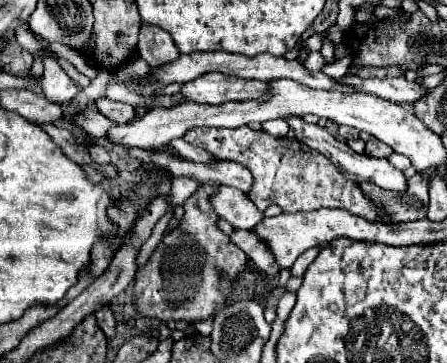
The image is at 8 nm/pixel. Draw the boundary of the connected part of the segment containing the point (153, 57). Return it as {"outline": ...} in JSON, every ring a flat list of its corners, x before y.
{"outline":[[147,23,141,25,137,49,141,59,145,59,149,65,155,65,155,67,179,57,179,49,175,47,173,37,167,31]]}

